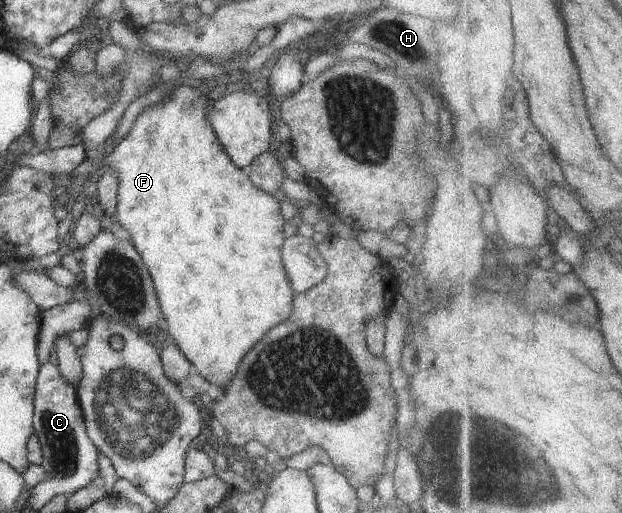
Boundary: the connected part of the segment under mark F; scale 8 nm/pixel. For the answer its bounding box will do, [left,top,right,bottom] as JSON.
[102,84,293,389]

